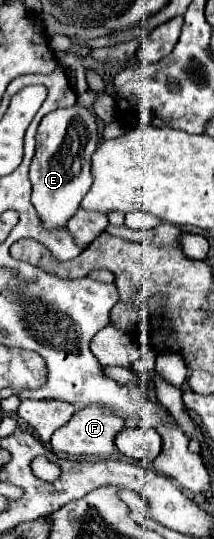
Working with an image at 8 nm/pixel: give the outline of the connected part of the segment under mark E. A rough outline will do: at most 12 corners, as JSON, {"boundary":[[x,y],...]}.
{"boundary":[[73,104],[37,128],[29,180],[45,228],[93,182],[97,118]]}

